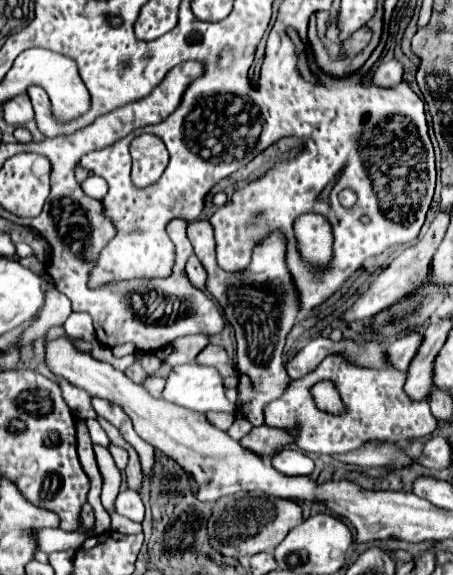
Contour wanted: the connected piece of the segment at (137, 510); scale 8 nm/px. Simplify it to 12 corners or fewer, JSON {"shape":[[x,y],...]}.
{"shape":[[134,490],[120,492],[116,512],[144,520],[142,498]]}

